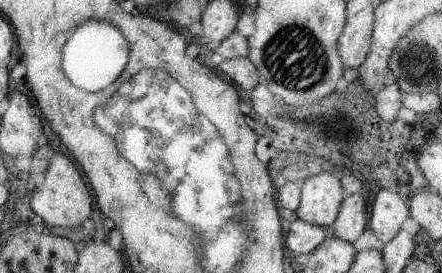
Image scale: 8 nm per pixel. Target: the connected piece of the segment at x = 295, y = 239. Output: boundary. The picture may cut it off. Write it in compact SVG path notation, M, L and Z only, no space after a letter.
M295 220L295 222L289 224L287 236L285 236L285 248L291 250L293 256L311 254L311 252L315 252L329 236L331 236L329 228L313 226L313 224Z

